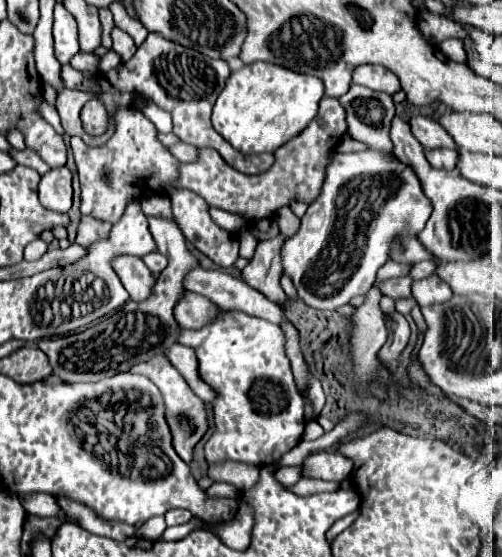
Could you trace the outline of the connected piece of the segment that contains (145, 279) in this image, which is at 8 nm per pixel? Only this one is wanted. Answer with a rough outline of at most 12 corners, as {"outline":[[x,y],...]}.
{"outline":[[133,255],[111,259],[123,287],[135,301],[151,293],[155,277]]}

